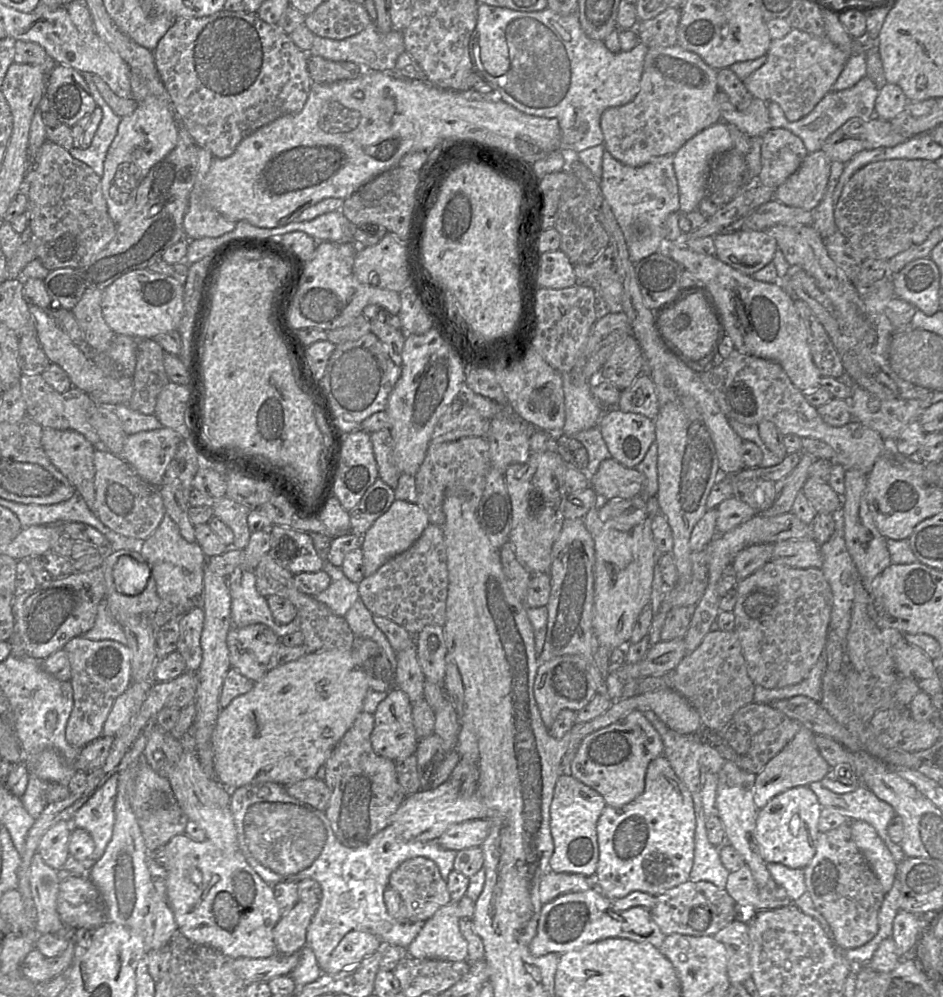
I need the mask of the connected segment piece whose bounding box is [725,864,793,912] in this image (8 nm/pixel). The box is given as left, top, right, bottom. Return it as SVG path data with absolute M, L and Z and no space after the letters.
M746 864L728 876L725 891L741 908L741 912L759 912L778 908L789 901L784 889L760 889Z

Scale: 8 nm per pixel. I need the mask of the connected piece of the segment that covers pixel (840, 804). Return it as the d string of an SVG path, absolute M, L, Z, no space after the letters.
M820 781L811 783L808 788L816 795L822 807L835 808L849 823L863 821L870 824L885 842L896 862L906 858L901 846L891 840L888 832L890 822L897 817L894 809L864 785L845 794L830 791Z

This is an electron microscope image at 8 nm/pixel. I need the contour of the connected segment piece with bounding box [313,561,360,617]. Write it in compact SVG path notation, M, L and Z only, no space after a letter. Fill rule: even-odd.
M328 561L324 563L322 570L329 575L330 584L325 591L313 598L327 605L335 615L344 617L353 604L360 599L358 584L350 581L340 567Z

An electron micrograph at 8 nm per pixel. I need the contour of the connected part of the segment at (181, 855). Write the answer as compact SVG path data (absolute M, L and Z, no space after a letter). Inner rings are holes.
M183 833L173 837L159 850L158 859L164 871L166 900L173 912L178 931L186 938L235 960L278 955L273 941L273 929L283 913L275 900L274 887L261 879L242 854L228 856L211 840L197 842Z

